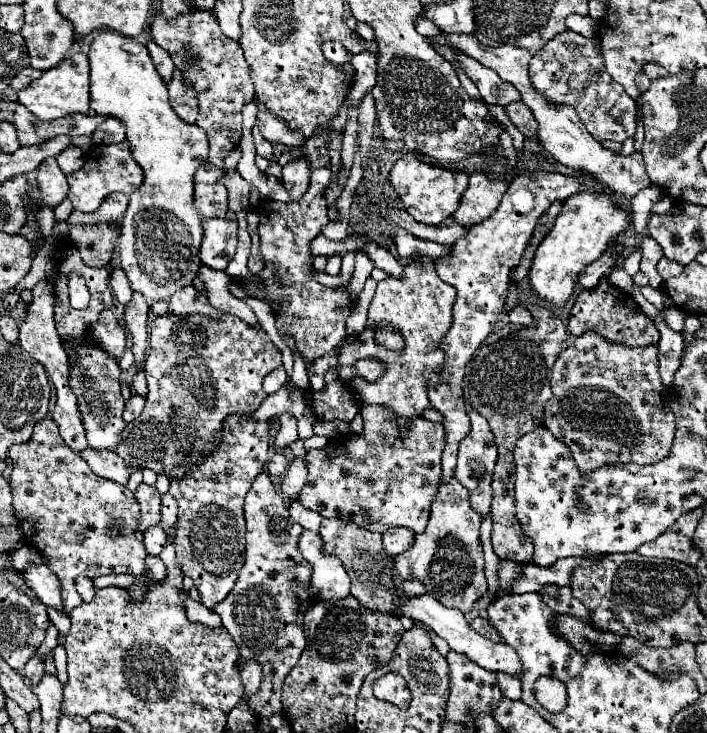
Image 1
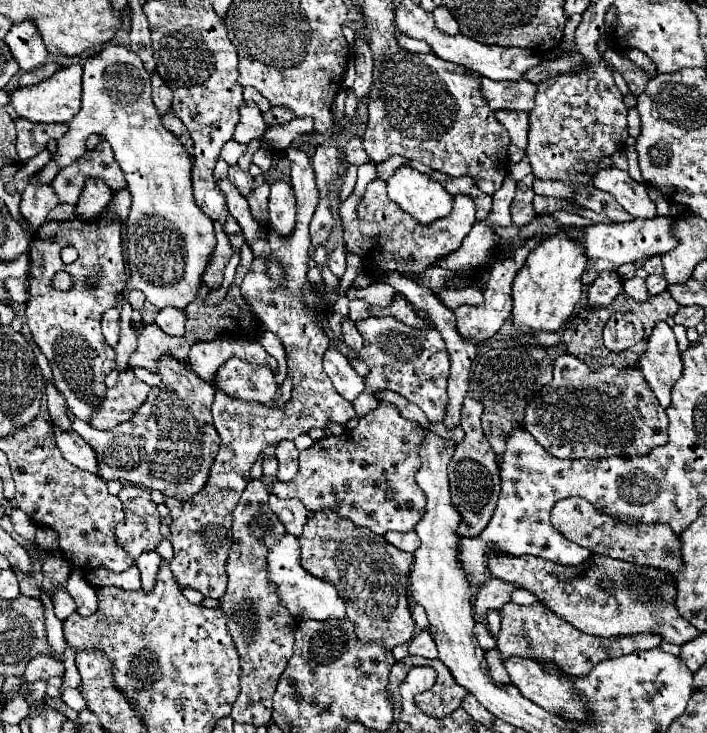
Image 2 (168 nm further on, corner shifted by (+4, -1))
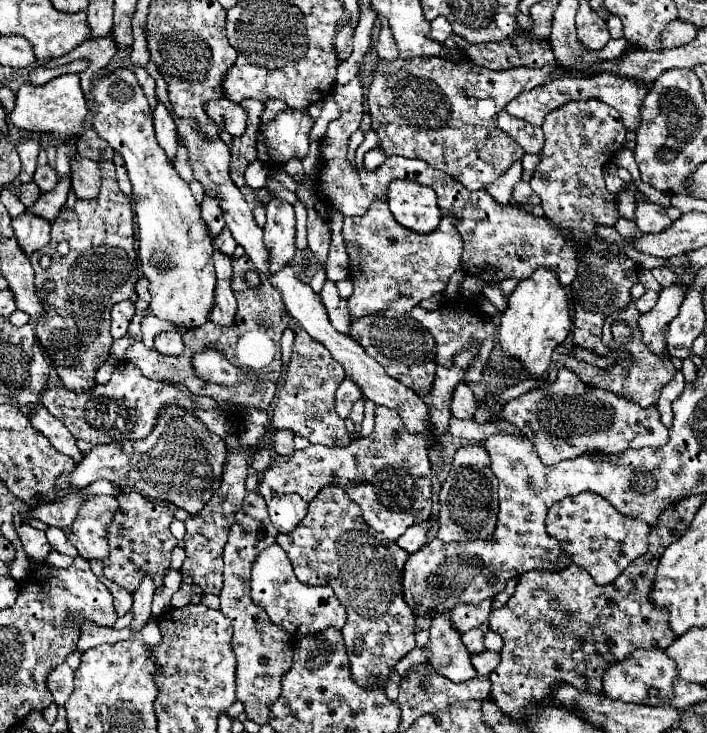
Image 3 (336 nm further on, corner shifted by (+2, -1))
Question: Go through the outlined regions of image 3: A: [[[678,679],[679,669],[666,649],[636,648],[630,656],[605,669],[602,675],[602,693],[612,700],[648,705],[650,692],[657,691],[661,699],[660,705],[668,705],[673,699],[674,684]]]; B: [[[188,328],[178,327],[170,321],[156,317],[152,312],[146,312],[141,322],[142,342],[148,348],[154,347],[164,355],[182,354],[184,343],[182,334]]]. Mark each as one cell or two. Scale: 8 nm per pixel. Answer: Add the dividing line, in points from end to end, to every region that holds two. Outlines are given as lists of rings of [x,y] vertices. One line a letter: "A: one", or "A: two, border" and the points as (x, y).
A: one
B: two, border (181, 334), (176, 329), (163, 330), (154, 338), (152, 344), (154, 346)

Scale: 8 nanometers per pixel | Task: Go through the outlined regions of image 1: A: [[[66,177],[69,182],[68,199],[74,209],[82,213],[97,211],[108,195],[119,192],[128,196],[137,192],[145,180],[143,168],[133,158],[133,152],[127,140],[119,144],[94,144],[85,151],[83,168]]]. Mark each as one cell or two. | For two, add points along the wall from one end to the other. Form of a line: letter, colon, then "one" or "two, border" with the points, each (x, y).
A: one

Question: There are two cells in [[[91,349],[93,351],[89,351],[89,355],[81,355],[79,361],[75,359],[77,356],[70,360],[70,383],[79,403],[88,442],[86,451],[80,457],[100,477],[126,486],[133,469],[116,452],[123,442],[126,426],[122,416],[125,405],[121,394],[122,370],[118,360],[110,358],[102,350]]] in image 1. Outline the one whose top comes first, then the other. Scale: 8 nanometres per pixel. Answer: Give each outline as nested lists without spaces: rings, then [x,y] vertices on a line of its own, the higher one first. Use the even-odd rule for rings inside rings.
[[[91,349],[93,351],[89,351],[89,355],[81,355],[79,361],[75,359],[77,356],[71,357],[70,383],[79,403],[88,447],[116,452],[123,442],[126,426],[122,416],[125,405],[121,394],[122,370],[118,360],[110,358],[102,350]]]
[[[87,447],[86,451],[80,454],[92,471],[104,479],[109,479],[121,486],[126,486],[131,476],[132,468],[128,463],[117,455],[117,452],[109,450],[97,450]]]

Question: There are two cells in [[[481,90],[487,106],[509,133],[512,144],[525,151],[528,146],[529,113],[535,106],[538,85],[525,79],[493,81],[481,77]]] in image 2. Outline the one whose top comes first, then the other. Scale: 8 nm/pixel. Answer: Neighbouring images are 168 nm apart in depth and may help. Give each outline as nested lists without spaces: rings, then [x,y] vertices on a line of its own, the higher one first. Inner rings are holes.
[[[481,77],[481,90],[492,112],[511,111],[529,115],[535,106],[538,85],[525,79],[493,81]]]
[[[497,111],[494,116],[509,133],[512,144],[525,151],[528,146],[529,115],[523,112]]]

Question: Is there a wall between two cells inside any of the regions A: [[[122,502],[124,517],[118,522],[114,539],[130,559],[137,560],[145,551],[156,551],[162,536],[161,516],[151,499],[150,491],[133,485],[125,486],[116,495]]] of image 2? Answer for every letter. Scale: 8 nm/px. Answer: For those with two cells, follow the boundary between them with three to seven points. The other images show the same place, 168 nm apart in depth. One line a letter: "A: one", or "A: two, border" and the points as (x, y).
A: one

